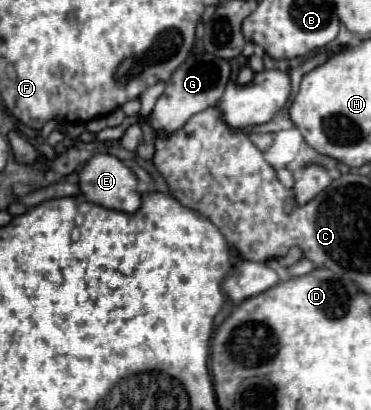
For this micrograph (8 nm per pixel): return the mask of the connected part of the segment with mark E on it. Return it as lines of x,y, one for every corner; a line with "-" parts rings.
102,153
102,155
94,155
82,169
80,169
80,189
84,199
108,207
108,209
116,209
116,211
124,211
124,213
136,213
142,205
142,191
138,189
138,177
134,175
134,171
124,165
118,157

